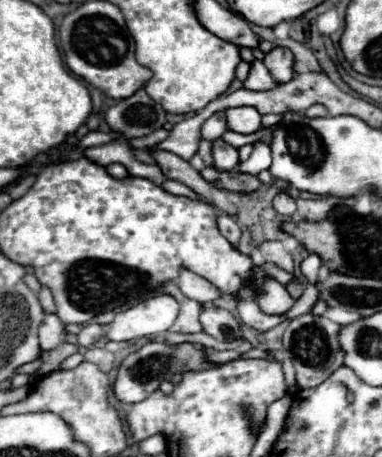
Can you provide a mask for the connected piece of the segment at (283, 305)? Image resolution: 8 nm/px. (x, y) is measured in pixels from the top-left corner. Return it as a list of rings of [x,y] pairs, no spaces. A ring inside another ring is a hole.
[[[268,277],[264,279],[260,291],[256,291],[256,303],[266,315],[280,315],[280,313],[286,313],[294,305],[294,299],[288,295],[282,283]]]

